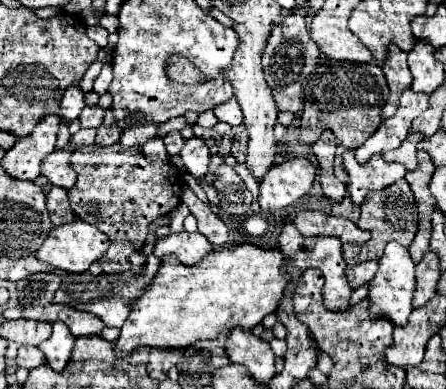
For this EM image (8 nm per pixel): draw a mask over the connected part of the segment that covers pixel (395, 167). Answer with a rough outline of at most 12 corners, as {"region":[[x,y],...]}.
{"region":[[343,154],[349,194],[361,204],[369,190],[383,190],[405,176],[405,166],[373,156]]}

